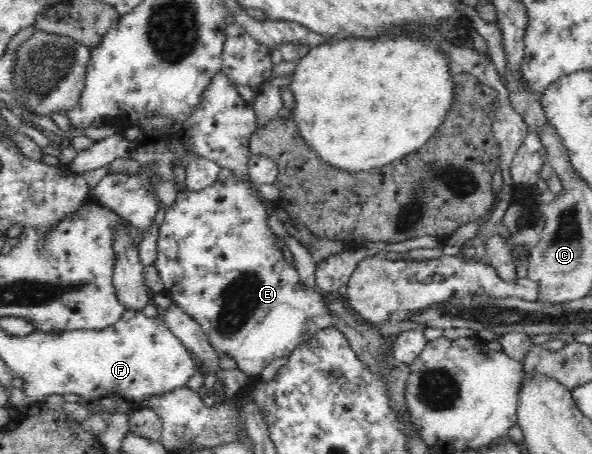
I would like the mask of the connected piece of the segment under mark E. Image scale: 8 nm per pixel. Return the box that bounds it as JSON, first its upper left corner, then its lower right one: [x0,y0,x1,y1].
[154,174,335,376]

